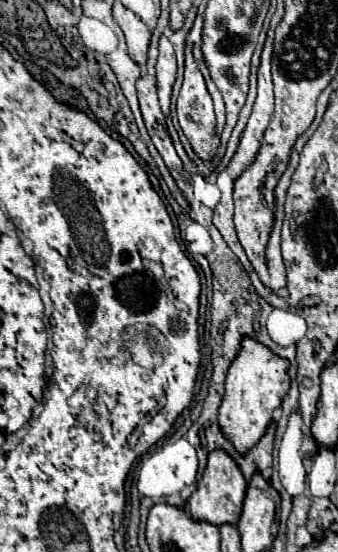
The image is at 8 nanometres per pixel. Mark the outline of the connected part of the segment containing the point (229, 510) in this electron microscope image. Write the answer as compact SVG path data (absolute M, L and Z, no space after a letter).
M214 449L208 453L208 463L202 473L202 479L198 481L196 491L190 495L190 513L196 519L210 521L214 525L222 523L236 523L242 511L242 499L246 493L246 479L238 467L238 463L224 451L224 449Z

